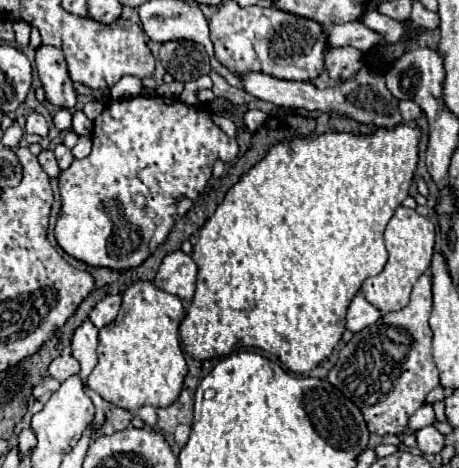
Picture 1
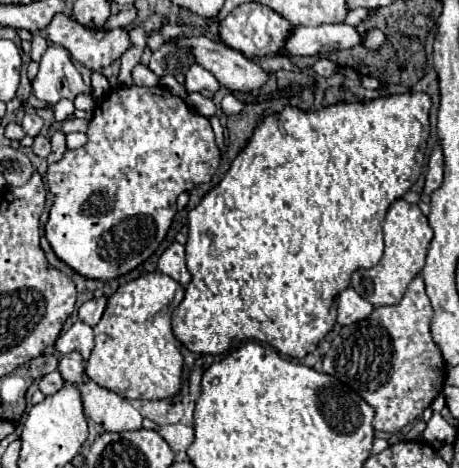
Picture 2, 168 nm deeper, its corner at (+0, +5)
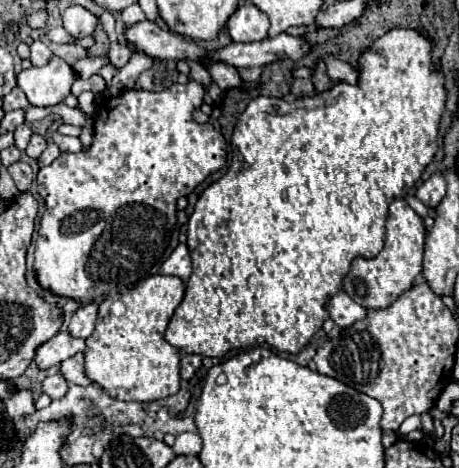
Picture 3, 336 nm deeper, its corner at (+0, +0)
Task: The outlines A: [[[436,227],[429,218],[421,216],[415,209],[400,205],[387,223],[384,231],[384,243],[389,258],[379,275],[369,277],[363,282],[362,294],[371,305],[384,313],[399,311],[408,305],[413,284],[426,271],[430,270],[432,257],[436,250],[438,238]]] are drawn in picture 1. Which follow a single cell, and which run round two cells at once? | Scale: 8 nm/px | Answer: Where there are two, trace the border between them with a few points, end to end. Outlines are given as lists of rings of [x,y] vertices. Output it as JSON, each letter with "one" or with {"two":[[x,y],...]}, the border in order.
{"A":"one"}

